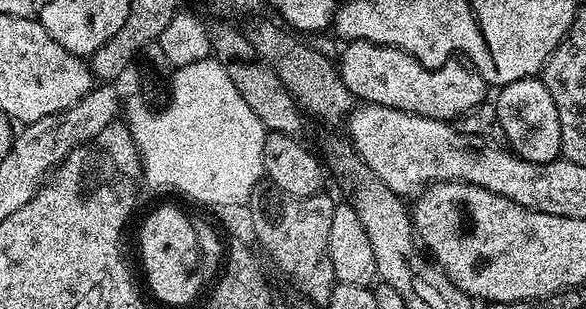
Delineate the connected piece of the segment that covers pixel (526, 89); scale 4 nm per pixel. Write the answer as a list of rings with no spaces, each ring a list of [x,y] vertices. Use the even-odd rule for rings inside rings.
[[[541,78],[512,81],[501,87],[497,95],[498,99],[493,100],[494,112],[498,115],[501,134],[506,134],[509,150],[529,163],[550,163],[561,156],[560,117],[556,113],[556,101],[552,101],[552,93],[548,93]]]

